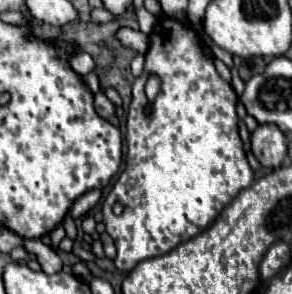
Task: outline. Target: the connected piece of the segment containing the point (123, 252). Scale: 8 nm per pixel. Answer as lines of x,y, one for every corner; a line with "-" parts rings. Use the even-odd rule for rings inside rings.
168,16
158,18
152,34
150,34
150,48
146,52
144,74
136,78
132,86
132,102
128,110
128,132
126,132
126,168
112,186
110,194
102,204
106,232
112,236
116,244
116,268
122,272
130,272
136,264
168,254
178,244
194,238
196,234
204,232
220,214
220,210
234,200
234,196
252,184
254,172
248,166
246,154
242,150
242,142
238,136
238,116
236,116
236,92
222,76
216,72
214,58
206,52
200,42
200,36
190,28
184,26
184,34
174,34
174,20
-
150,76
160,78
160,92
154,100
152,116
144,116
142,108
146,106
144,86
-
114,202
124,206
124,212
116,216
112,212

